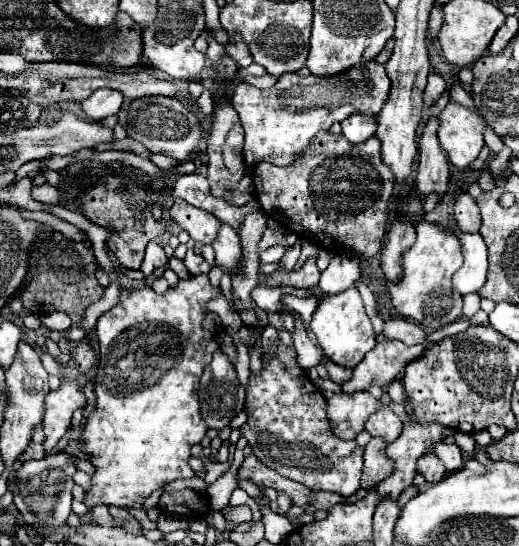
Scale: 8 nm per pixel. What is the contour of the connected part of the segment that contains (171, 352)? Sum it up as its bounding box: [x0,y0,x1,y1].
[81,275,219,509]

